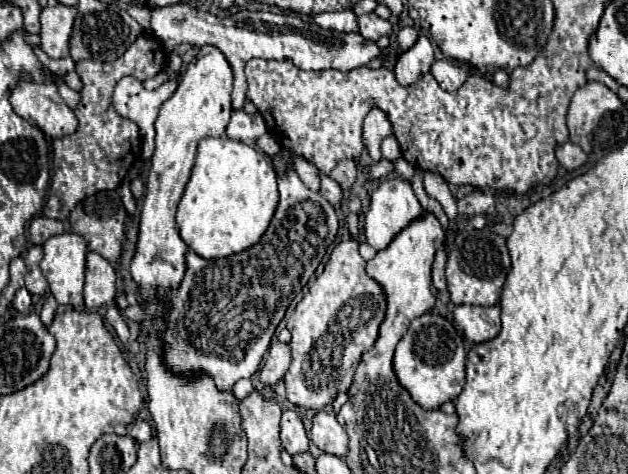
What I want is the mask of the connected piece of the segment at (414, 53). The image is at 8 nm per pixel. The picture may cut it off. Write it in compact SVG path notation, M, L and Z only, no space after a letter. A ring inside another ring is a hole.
M420 36L418 42L414 44L414 48L410 48L408 52L404 52L398 60L396 60L396 80L402 86L410 86L414 84L422 74L430 72L434 64L434 50L432 50L432 42L426 36Z

